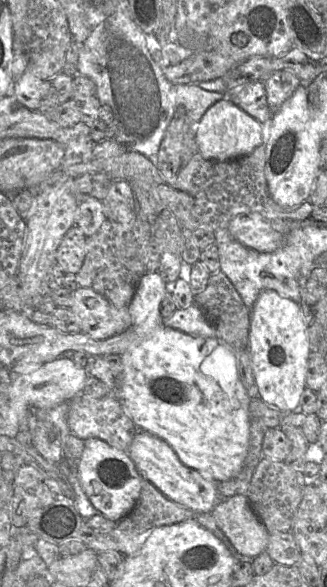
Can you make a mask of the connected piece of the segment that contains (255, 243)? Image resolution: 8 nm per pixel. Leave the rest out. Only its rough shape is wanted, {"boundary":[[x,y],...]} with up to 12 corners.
{"boundary":[[242,213],[227,229],[257,252],[278,250],[285,235],[259,213]]}

